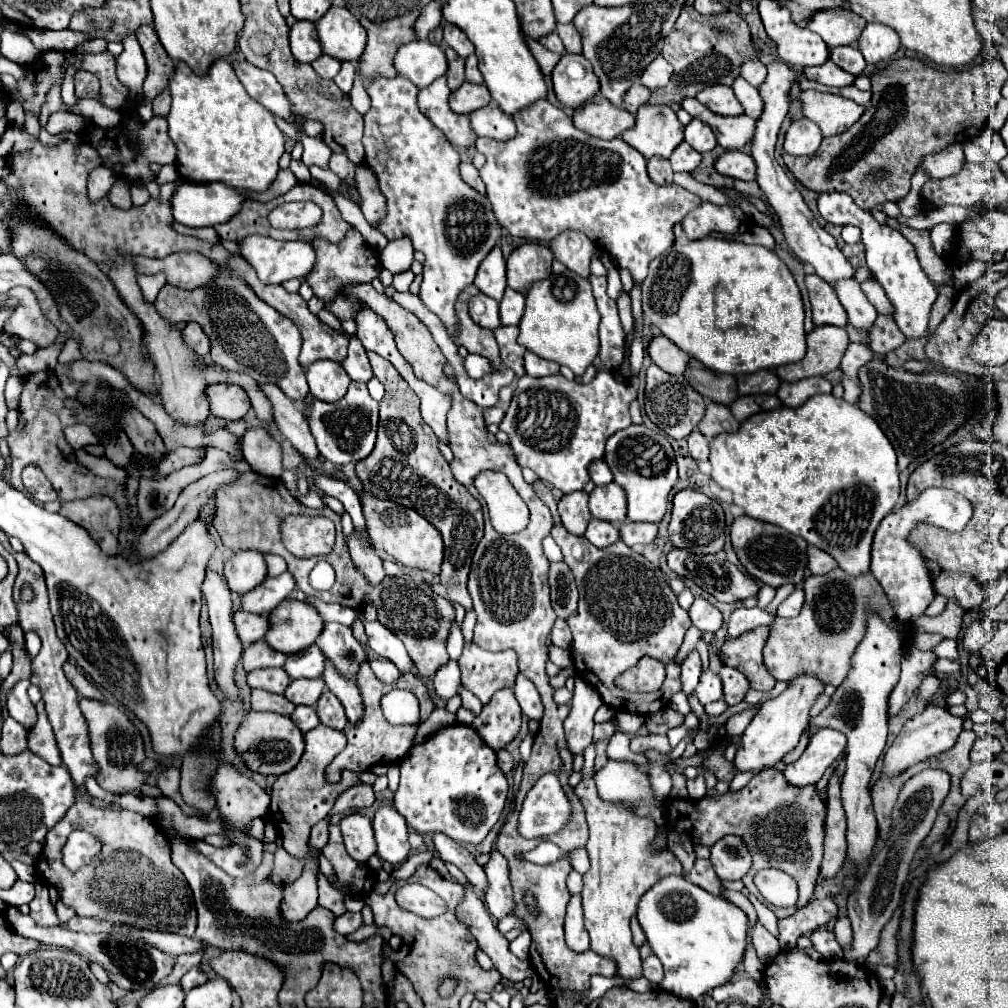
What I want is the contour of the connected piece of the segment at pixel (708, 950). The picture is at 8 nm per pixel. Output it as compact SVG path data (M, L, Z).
M668 875L654 883L638 901L638 921L642 925L642 931L646 933L646 941L652 947L652 953L662 961L664 965L664 981L662 989L668 993L676 993L676 997L688 997L698 999L700 995L712 991L718 985L728 983L734 969L740 965L740 957L746 943L746 929L748 919L742 909L732 905L728 899L720 899L710 895L708 891L700 889L698 885L686 881L682 875Z

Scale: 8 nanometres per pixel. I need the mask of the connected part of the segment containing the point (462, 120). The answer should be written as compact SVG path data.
M440 77L432 85L420 89L418 107L446 135L452 145L470 149L478 139L470 127L470 117L454 113L448 105L448 99L450 89L446 85L446 77Z

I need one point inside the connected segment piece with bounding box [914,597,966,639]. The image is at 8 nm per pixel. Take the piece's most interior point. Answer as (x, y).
(948, 623)

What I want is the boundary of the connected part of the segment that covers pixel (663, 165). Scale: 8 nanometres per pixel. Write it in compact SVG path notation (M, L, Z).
M650 157L648 159L648 175L656 185L668 185L672 183L672 167L668 159L662 157Z

